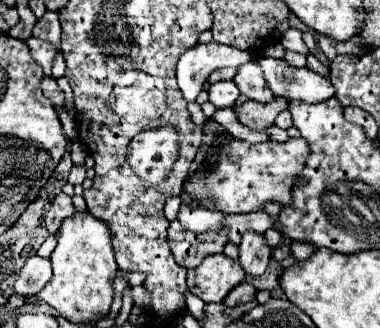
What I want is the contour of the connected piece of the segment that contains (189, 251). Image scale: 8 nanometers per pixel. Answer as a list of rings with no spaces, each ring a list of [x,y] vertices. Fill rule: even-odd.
[[[169,225],[169,245],[175,261],[185,269],[195,269],[207,255],[223,253],[227,245],[227,233],[207,231],[207,233],[191,233],[181,225]]]

